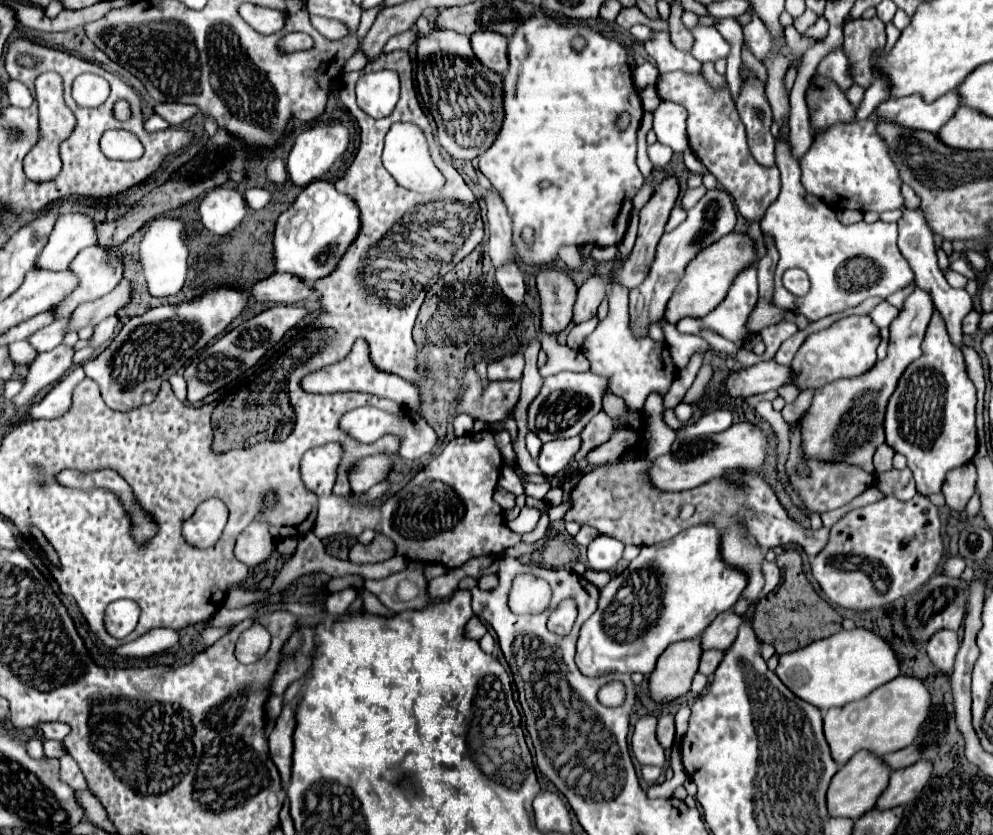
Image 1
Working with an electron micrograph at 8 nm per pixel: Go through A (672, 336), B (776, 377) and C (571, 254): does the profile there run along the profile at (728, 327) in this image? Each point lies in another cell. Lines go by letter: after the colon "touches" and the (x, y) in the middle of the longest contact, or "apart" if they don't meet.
A: touches (684, 332)
B: apart
C: apart

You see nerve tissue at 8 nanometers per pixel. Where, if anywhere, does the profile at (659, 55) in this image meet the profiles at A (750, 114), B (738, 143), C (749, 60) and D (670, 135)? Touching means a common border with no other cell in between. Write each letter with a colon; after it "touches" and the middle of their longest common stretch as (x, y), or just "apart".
A: apart
B: touches (681, 71)
C: apart
D: apart

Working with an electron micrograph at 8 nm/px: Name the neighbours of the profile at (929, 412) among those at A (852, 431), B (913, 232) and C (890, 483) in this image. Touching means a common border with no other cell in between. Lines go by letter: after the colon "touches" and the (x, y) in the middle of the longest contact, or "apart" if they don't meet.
A: touches (902, 375)
B: touches (947, 330)
C: touches (912, 478)

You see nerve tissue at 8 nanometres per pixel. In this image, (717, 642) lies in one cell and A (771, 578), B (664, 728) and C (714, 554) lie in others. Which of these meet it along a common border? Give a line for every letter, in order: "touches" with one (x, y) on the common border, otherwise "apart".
A: apart
B: apart
C: touches (713, 620)

